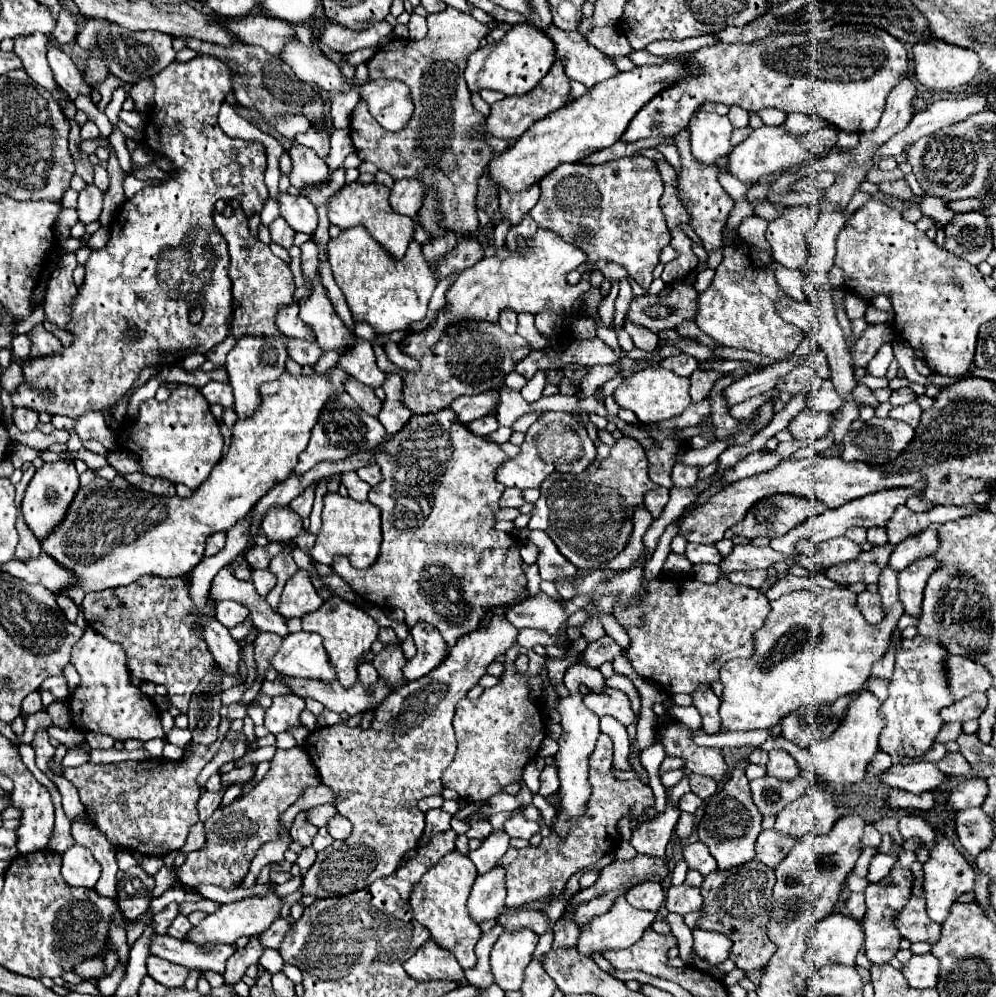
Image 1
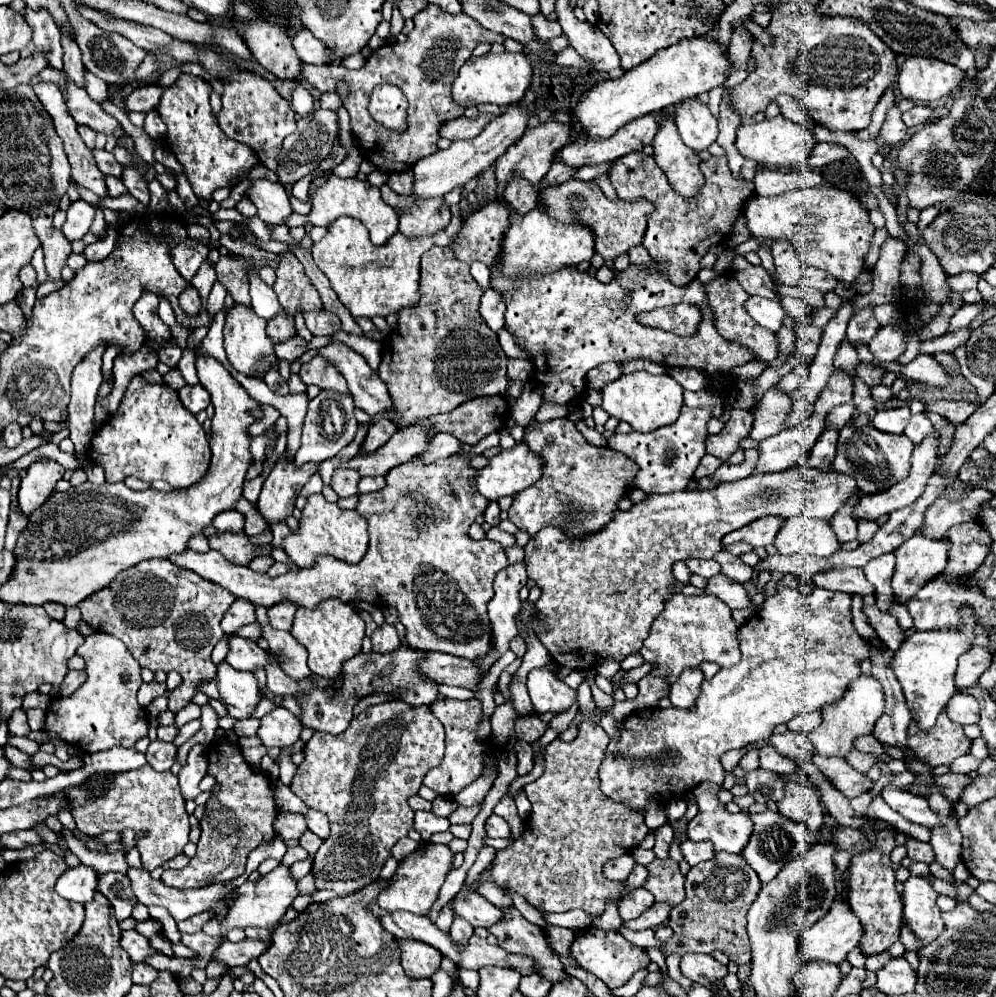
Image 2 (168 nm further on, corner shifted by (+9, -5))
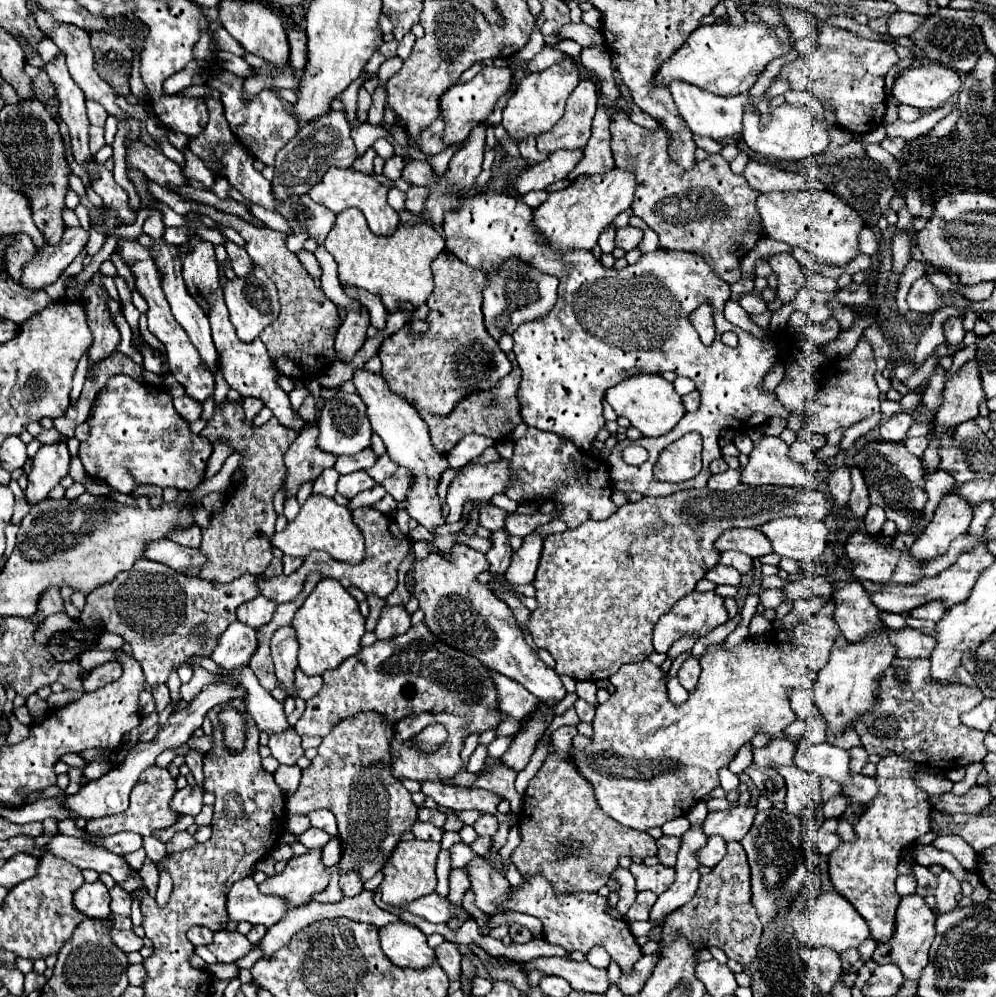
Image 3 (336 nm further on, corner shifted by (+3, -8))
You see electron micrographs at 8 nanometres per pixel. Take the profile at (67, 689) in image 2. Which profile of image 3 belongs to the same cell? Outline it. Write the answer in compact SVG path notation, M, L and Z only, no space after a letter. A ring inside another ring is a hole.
M118 663L98 665L98 667L94 667L94 669L88 673L88 677L82 679L82 689L84 689L84 693L94 691L94 689L98 689L98 687L104 687L104 685L110 683L110 681L120 679L120 675L122 675L122 671L120 671L120 665L118 665Z

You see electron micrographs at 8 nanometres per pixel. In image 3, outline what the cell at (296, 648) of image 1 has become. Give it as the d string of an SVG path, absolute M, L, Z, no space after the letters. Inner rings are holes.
M234 621L224 635L220 635L220 643L216 645L216 651L212 651L212 659L218 667L230 671L234 667L246 667L254 653L256 643L252 641L252 629L240 621Z

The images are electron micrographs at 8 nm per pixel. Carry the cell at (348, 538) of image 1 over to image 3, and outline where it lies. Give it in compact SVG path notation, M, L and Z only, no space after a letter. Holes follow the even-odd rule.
M310 495L306 503L300 507L298 517L290 521L282 533L274 533L272 543L284 555L300 557L300 559L308 557L312 551L324 551L338 561L356 565L366 555L364 535L360 533L360 527L354 523L350 509L340 507L332 497L324 497L324 495Z

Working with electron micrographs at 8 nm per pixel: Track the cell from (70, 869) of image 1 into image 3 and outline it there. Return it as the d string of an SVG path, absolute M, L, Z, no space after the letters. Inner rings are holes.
M102 881L84 883L84 887L74 891L74 905L86 917L106 919L110 915L110 895Z

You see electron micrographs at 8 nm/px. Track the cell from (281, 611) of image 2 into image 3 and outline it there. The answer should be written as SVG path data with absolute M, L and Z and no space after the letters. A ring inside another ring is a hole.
M292 625L288 627L280 627L274 635L272 635L272 659L274 659L274 669L276 669L276 677L280 683L284 683L284 687L288 689L290 697L296 697L294 687L292 687L292 679L294 679L294 669L298 665L296 661L296 653L298 653L298 641L296 641L296 631Z

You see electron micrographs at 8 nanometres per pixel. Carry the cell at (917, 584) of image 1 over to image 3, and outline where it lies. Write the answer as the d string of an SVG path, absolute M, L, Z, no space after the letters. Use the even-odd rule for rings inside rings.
M956 489L952 495L944 497L944 503L936 507L936 513L930 525L918 535L914 545L910 547L910 557L916 563L930 563L938 555L944 555L950 543L968 533L972 521L972 507L968 507L958 495Z

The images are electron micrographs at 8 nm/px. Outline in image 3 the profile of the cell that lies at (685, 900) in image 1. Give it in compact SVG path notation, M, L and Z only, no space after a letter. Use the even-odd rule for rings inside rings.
M632 863L630 871L636 877L636 891L646 891L648 889L648 891L654 891L656 895L660 895L660 893L668 891L670 885L676 881L674 867L666 867L662 863L654 865L654 867Z

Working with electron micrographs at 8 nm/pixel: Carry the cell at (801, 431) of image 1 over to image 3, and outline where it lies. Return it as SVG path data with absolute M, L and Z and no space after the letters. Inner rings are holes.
M766 435L748 455L748 465L742 469L742 483L814 489L814 479L806 467L790 459L790 447L780 437Z

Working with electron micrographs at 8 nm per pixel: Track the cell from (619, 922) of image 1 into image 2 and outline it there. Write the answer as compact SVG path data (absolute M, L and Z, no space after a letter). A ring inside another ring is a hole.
M656 902L652 904L646 912L642 912L638 918L624 922L624 926L632 928L632 930L646 930L646 928L656 928L660 926L666 918L670 916L670 904L662 904Z

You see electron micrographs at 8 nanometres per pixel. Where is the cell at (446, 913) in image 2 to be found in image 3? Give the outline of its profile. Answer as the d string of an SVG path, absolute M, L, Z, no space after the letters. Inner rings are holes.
M444 941L442 945L438 945L436 947L436 961L444 969L444 973L448 975L450 981L460 979L460 951L454 943Z

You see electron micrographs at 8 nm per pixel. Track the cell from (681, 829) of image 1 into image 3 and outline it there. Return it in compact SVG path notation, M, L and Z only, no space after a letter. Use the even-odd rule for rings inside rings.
M662 835L656 843L658 843L658 859L660 859L660 863L676 865L676 853L678 853L678 847L680 847L680 839Z

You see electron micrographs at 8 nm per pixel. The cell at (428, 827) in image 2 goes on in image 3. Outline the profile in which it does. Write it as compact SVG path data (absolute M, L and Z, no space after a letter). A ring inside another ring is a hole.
M420 807L418 819L424 821L424 823L432 823L432 825L436 825L436 827L440 827L440 829L442 829L444 823L446 823L446 815L444 815L442 811L438 811L438 809L428 809L428 807Z

